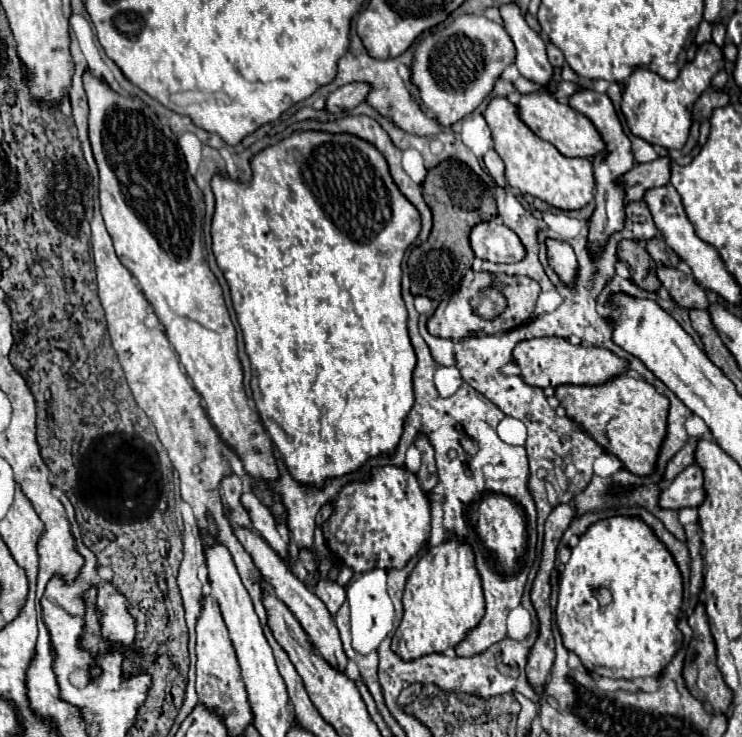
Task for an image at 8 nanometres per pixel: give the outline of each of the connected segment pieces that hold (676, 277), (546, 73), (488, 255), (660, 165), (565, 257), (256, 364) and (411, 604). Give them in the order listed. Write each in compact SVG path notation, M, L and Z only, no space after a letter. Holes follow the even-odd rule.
M657 267L657 277L663 283L663 287L671 293L677 305L687 307L687 309L707 309L709 299L707 293L697 281L693 279L691 273L673 269L673 267ZM695 281L695 283L693 283Z
M515 1L503 3L499 7L499 13L503 19L505 31L509 33L509 37L515 43L515 49L517 49L517 59L515 59L517 69L521 71L523 77L527 77L539 85L547 85L547 81L553 73L553 67L545 55L545 41L541 39L541 35L537 31L533 31L527 25L519 3L515 3Z
M483 221L471 229L471 247L479 259L493 263L517 263L525 257L519 237L503 223Z
M659 157L657 161L643 163L619 177L619 183L625 189L627 201L641 201L647 189L663 187L669 183L669 159Z
M547 239L545 245L547 245L549 265L559 275L561 283L567 285L567 287L573 285L575 279L577 279L577 271L579 271L573 247L563 239Z
M317 131L295 133L279 141L277 145L271 145L257 153L251 159L251 167L255 171L251 183L237 183L219 175L215 175L215 179L211 181L211 189L215 193L215 215L211 225L213 253L219 269L229 283L233 309L243 329L245 349L253 371L251 389L257 413L277 451L281 451L291 477L295 477L295 481L303 481L303 485L323 485L323 481L329 481L333 477L355 473L367 459L375 455L383 453L393 457L403 435L407 413L415 403L411 379L415 369L415 351L407 335L407 309L401 299L401 261L405 249L421 231L421 219L417 209L401 195L397 185L393 183L383 155L373 145L353 135L331 135Z
M449 539L439 547L431 547L407 579L403 609L401 625L391 643L391 649L395 649L403 661L415 661L415 657L425 657L427 653L445 653L447 647L455 649L463 637L479 625L485 613L481 579L471 547L461 539Z

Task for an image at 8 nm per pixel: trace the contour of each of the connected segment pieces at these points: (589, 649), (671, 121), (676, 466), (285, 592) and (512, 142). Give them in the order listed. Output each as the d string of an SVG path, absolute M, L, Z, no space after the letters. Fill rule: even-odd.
M611 517L611 519L605 519L605 521L593 523L587 529L587 533L579 539L577 547L571 551L571 559L565 565L565 571L561 573L561 581L559 581L559 603L557 603L555 619L557 619L559 633L563 637L565 649L573 651L581 659L583 667L587 667L587 671L592 671L609 679L631 681L631 679L639 679L639 677L657 677L667 667L667 663L673 659L673 655L679 651L679 647L683 643L683 633L677 629L677 613L679 613L679 607L681 607L681 601L683 601L683 581L681 581L679 569L677 569L671 553L665 549L665 545L653 535L653 531L643 521L631 519L631 517ZM601 589L607 589L611 593L611 603L605 605L605 607L601 607L599 601L597 601Z
M703 43L697 49L693 61L685 63L679 71L679 77L667 81L649 69L635 69L625 81L621 111L631 133L651 145L661 145L665 149L683 149L689 129L693 125L693 105L699 95L711 85L711 79L717 71L723 69L723 51L715 43Z
M691 439L687 441L687 445L667 463L667 469L665 469L665 475L661 479L661 483L671 483L687 465L693 463L693 451L695 451L695 443L697 439Z
M233 525L233 533L235 533L235 537L239 539L239 543L247 549L247 553L251 555L251 559L253 559L255 567L259 569L259 573L263 575L265 583L267 583L267 585L275 591L275 595L293 611L293 615L297 617L297 621L301 623L301 627L305 629L305 633L309 635L309 639L311 639L313 645L317 647L319 655L321 655L323 659L327 659L335 669L345 671L347 657L345 657L345 653L343 653L343 649L341 649L339 631L337 631L337 627L335 627L335 623L333 623L333 617L331 617L331 613L327 611L325 603L323 603L315 593L311 593L311 591L295 577L295 573L291 571L291 567L287 565L287 561L281 559L281 557L269 547L269 543L267 543L259 533L255 533L253 529L239 529L237 525Z
M493 97L485 109L485 121L493 135L493 149L505 163L505 179L523 195L533 195L557 209L581 209L593 201L595 177L589 159L563 157L551 143L543 141L519 117L519 109L507 97Z

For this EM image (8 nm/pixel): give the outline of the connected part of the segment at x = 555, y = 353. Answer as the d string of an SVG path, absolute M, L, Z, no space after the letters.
M539 337L531 341L519 341L513 349L513 361L521 369L521 377L527 385L535 387L557 387L557 385L599 385L611 377L621 375L627 369L627 363L619 359L609 349L591 347L591 345L571 345L561 337Z

